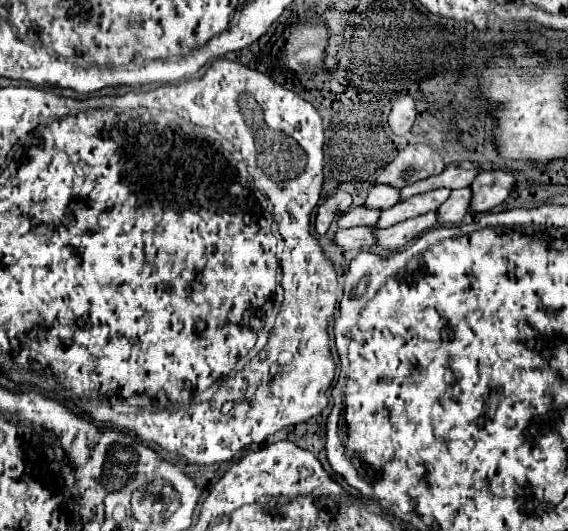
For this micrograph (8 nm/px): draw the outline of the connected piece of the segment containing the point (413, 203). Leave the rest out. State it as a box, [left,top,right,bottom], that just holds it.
[377,188,451,228]

